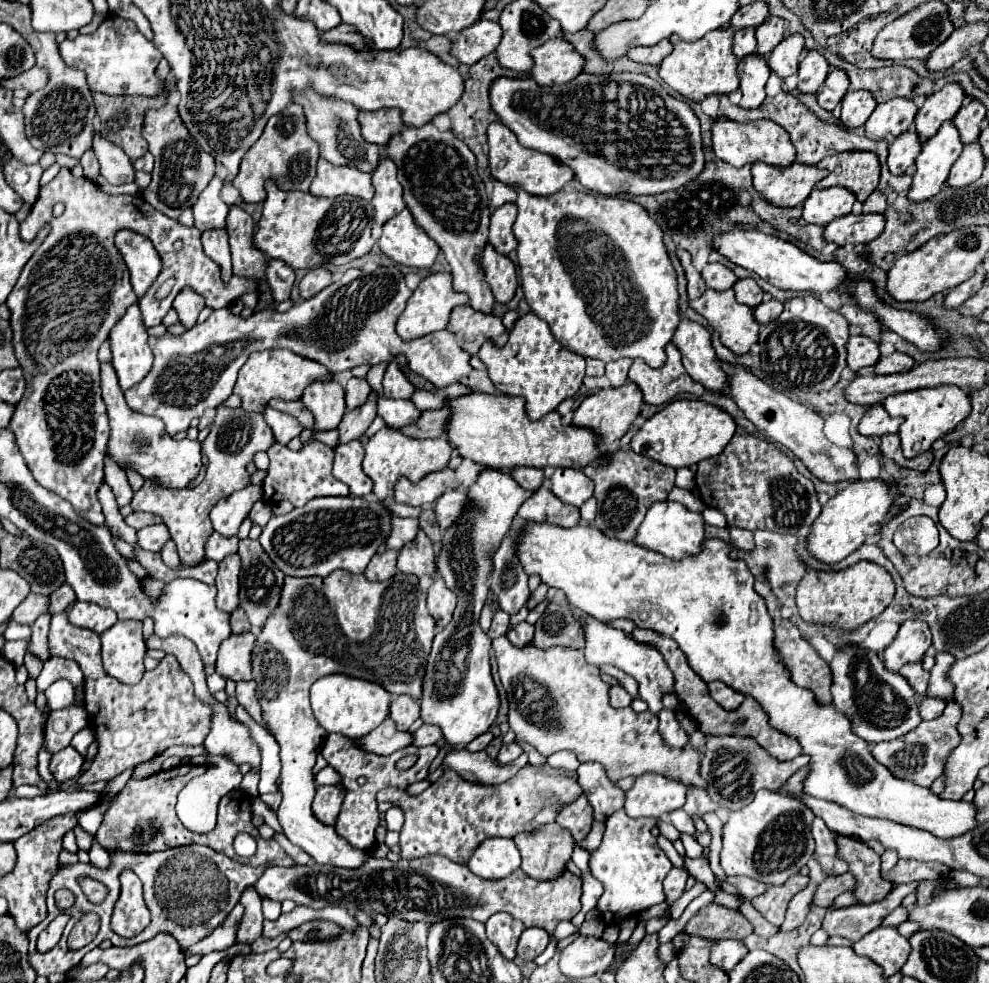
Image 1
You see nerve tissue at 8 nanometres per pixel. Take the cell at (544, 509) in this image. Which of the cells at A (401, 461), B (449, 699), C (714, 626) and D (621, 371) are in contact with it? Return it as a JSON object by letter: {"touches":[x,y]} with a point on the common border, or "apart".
{"A":"apart","B":{"touches":[522,502]},"C":{"touches":[553,524]},"D":"apart"}

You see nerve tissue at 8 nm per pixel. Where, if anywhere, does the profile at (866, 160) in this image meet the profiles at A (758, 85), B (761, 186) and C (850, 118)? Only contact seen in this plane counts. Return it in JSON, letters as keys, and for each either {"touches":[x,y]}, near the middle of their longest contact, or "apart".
{"A":"apart","B":{"touches":[823,177]},"C":"apart"}

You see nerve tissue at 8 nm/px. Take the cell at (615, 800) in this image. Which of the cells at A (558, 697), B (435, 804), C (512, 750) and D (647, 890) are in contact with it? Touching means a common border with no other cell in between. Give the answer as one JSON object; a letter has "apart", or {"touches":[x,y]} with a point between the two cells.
{"A":{"touches":[602,767]},"B":{"touches":[578,782]},"C":"apart","D":{"touches":[612,813]}}

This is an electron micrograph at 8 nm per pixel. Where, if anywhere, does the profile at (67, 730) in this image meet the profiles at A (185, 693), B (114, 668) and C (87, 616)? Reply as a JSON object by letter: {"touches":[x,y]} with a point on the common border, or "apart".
{"A":{"touches":[87,715]},"B":"apart","C":"apart"}

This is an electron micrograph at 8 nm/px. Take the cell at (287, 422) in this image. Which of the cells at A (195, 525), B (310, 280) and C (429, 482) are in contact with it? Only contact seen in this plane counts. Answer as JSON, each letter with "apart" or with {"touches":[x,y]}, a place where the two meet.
{"A":{"touches":[269,426]},"B":"apart","C":"apart"}

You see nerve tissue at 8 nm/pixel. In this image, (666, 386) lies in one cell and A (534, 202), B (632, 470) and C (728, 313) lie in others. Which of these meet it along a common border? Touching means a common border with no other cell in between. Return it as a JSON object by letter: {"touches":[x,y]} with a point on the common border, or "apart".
{"A":{"touches":[650,365]},"B":"apart","C":"apart"}

